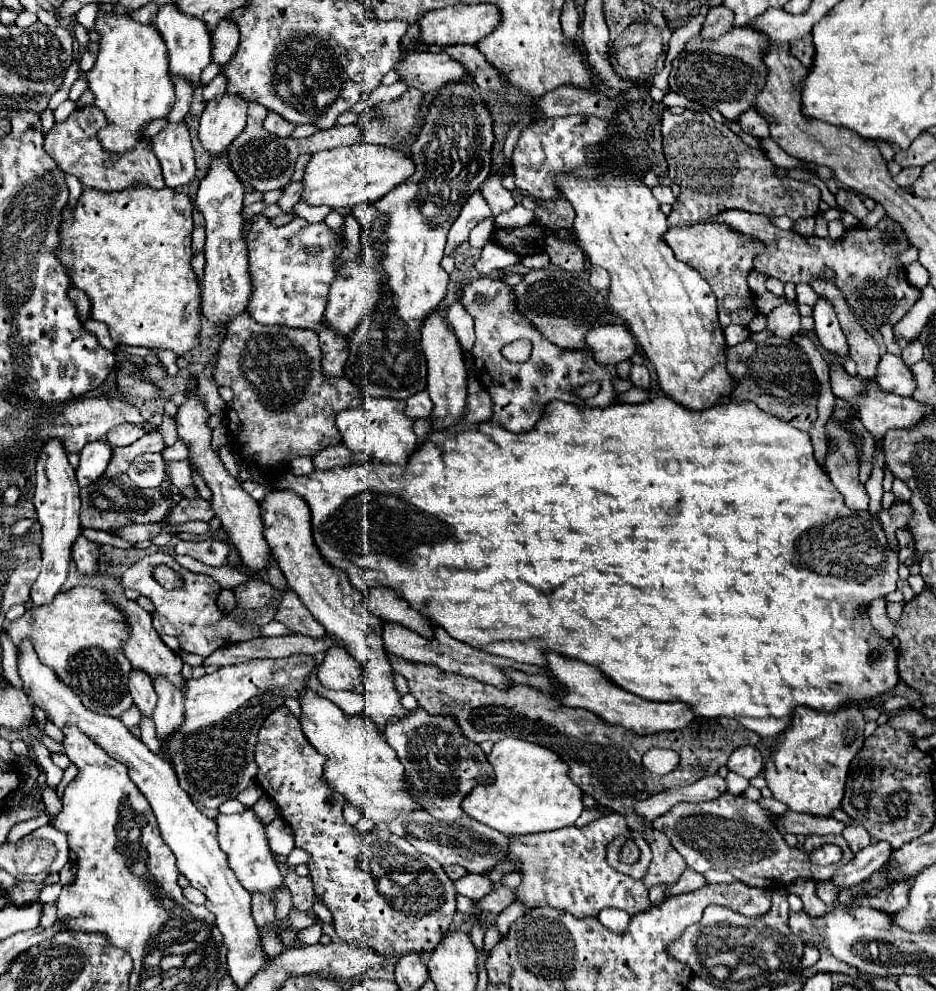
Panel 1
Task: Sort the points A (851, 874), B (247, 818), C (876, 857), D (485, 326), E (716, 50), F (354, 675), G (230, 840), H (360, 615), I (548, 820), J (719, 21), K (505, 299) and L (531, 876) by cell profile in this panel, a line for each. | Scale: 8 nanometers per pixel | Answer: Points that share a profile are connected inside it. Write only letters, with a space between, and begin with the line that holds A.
A C
B G
D K
E
F
H
I
J
L

